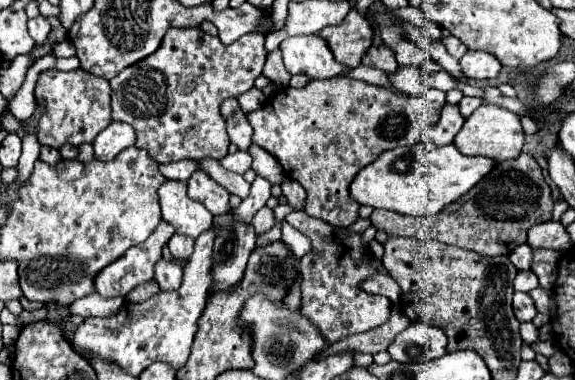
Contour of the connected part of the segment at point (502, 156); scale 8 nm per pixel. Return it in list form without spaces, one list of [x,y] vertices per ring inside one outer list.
[[[483,103],[479,109],[471,113],[471,117],[465,119],[465,125],[455,137],[455,145],[459,147],[461,153],[467,153],[467,155],[483,155],[497,161],[517,159],[523,149],[523,127],[515,113],[497,105]]]

